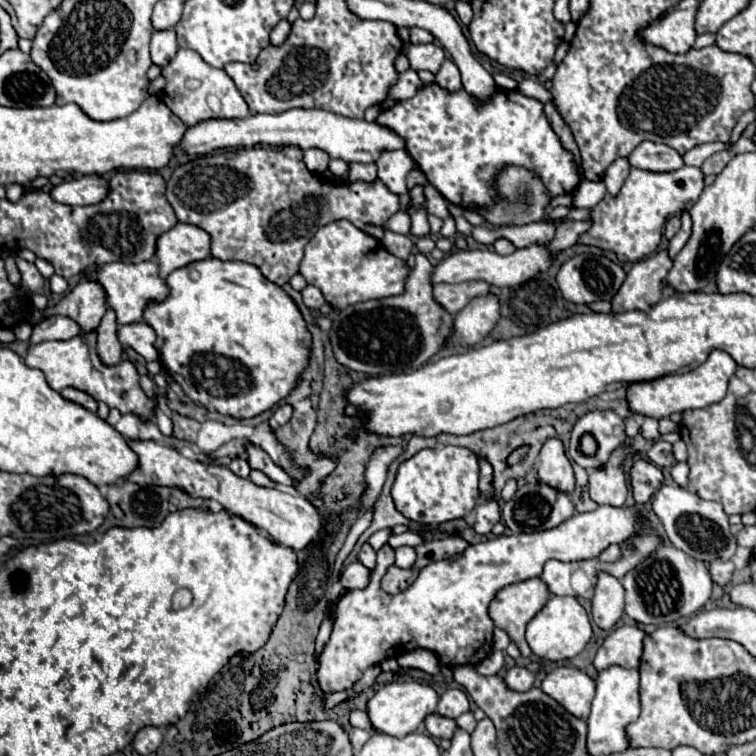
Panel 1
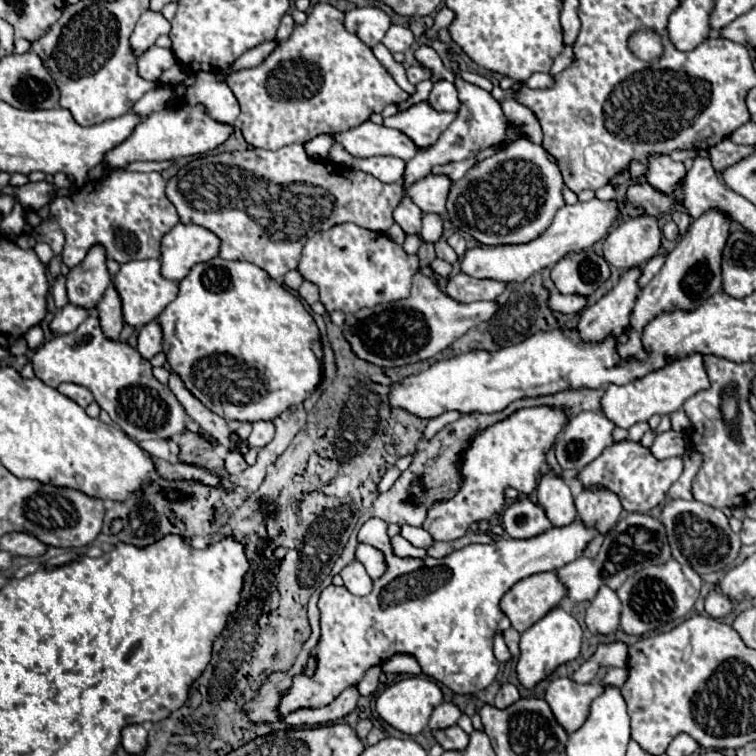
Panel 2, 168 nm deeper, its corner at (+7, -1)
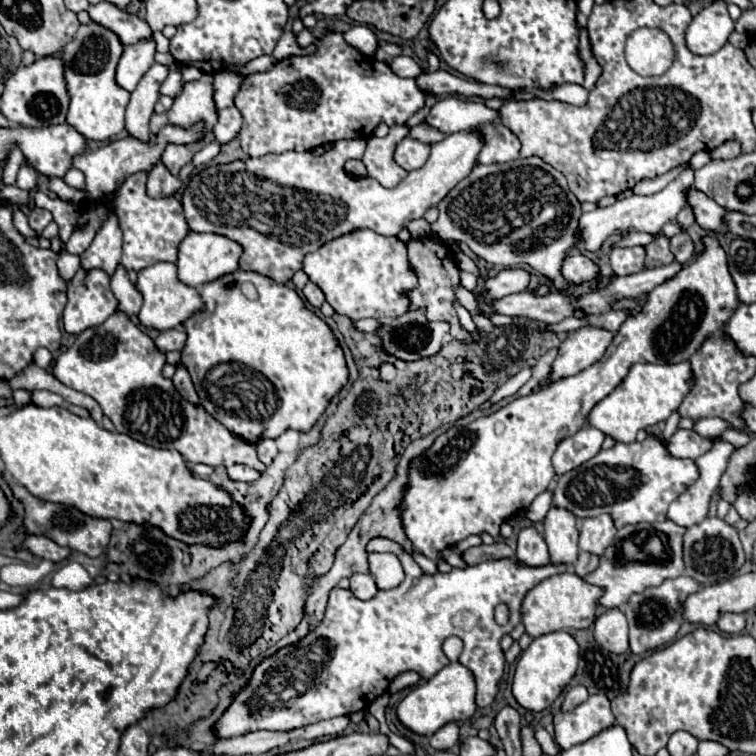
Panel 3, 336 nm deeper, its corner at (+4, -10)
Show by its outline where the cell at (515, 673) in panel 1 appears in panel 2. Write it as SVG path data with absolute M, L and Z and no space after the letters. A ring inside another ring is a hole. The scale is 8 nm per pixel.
M505 683L505 685L501 685L501 689L499 689L497 697L495 697L495 707L499 707L499 709L509 707L509 705L515 703L519 697L521 697L521 695L519 695L519 689L517 689L513 683Z

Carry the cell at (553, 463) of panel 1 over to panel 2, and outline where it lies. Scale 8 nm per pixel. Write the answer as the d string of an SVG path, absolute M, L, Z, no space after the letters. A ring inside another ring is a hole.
M547 467L547 471L541 475L537 497L539 497L539 505L545 509L547 517L555 527L569 525L577 517L571 489L551 467Z

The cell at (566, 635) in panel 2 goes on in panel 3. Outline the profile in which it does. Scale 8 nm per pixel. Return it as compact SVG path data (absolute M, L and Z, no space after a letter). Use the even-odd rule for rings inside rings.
M550 632L532 640L532 644L522 652L516 664L512 694L516 702L532 712L542 712L552 706L560 692L570 684L578 668L578 644L568 632Z

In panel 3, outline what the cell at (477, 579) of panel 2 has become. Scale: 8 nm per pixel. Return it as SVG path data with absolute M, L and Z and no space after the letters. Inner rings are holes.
M374 538L368 550L396 554L406 572L404 582L392 590L378 590L370 600L358 600L350 590L334 588L320 626L310 630L310 634L296 644L266 656L252 670L252 674L262 674L262 670L266 670L266 678L250 676L248 684L232 696L232 704L212 728L218 738L242 736L256 730L284 732L358 712L382 696L386 684L398 674L414 670L426 680L442 670L448 664L442 652L442 642L448 636L460 636L464 640L460 662L472 670L478 682L478 708L488 706L498 694L498 682L506 664L500 638L522 622L520 604L524 594L544 578L566 570L566 566L556 564L528 568L516 560L494 560L478 566L454 568L448 574L426 576L412 556L392 540ZM498 602L510 606L510 620L506 626L494 622L494 608Z

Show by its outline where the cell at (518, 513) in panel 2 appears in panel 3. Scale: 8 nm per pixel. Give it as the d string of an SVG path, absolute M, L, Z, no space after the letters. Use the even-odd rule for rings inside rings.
M524 528L524 530L518 534L516 558L518 558L518 564L522 564L522 566L532 566L532 568L550 564L548 546L546 546L544 538L542 538L534 528Z

